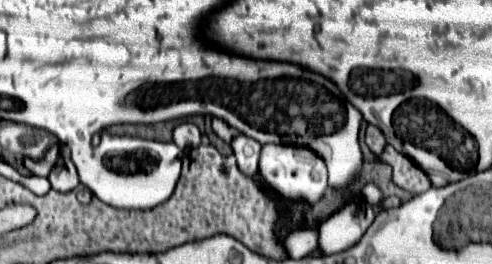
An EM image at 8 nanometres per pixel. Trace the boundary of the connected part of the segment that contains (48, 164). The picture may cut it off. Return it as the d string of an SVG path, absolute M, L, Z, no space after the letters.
M54 144L40 160L24 158L24 166L26 166L32 174L46 178L46 176L52 172L52 168L54 168L54 164L58 162L58 158L60 158L60 144Z

